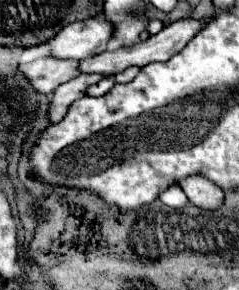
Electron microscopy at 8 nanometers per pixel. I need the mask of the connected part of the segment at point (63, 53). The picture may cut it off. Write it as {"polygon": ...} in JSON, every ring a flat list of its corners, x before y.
{"polygon":[[87,18,65,26,57,36,41,42,41,46,49,46,49,58,81,60,103,52,111,32,111,24,105,20]]}

